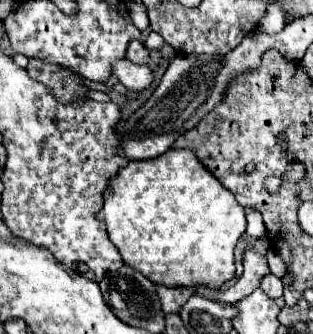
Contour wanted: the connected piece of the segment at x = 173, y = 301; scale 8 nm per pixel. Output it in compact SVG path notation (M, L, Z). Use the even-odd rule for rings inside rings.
M156 286L156 288L164 312L178 314L180 308L188 302L188 298L194 296L194 288L166 288L166 286Z

